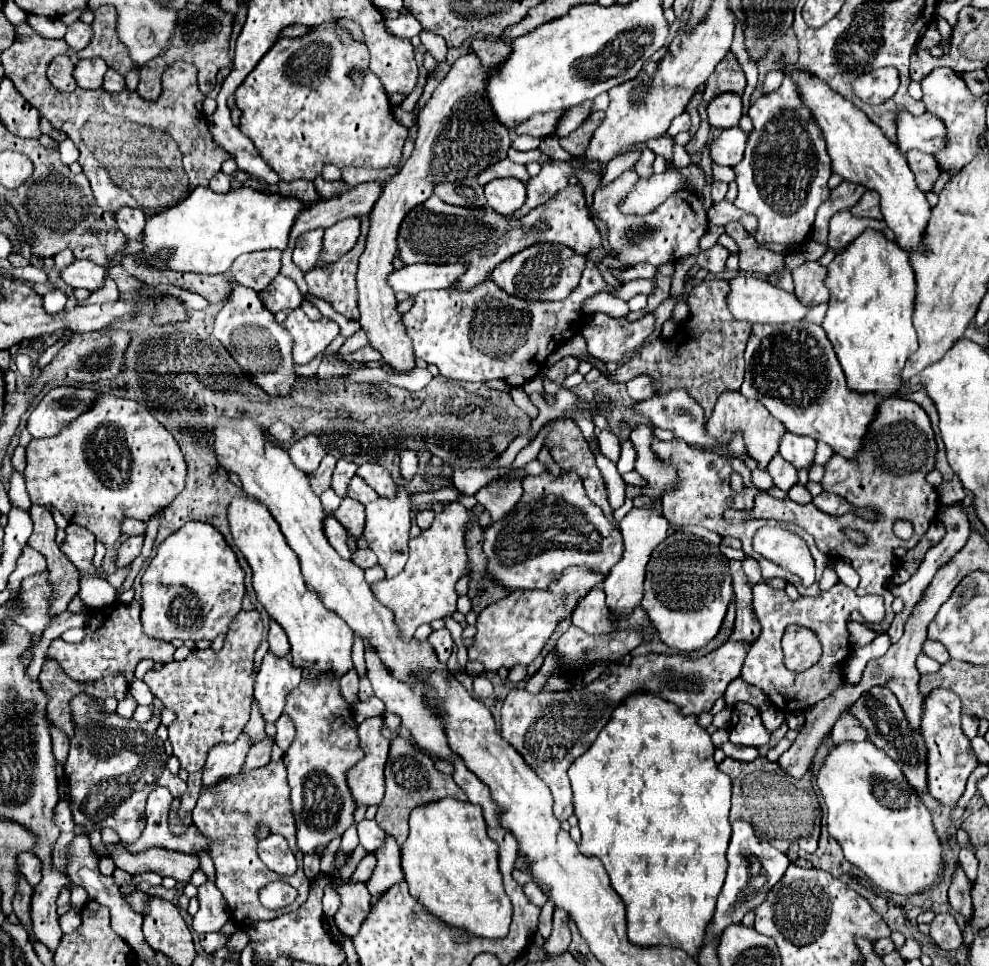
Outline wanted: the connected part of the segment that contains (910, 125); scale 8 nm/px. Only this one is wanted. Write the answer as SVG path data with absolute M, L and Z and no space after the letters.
M906 111L898 113L898 147L906 153L918 149L936 155L946 145L946 125L932 113L914 117Z

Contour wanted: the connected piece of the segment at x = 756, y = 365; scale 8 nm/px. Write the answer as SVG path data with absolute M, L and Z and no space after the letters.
M798 321L794 325L792 323L784 323L784 325L756 323L748 339L744 359L746 359L746 373L740 389L744 397L760 401L790 433L824 441L834 449L834 453L842 455L848 461L854 461L854 457L858 457L864 445L864 437L868 433L868 425L874 421L876 417L874 413L878 411L880 401L876 401L876 395L860 395L848 389L842 367L836 359L832 343L828 341L822 325L808 323L808 321Z

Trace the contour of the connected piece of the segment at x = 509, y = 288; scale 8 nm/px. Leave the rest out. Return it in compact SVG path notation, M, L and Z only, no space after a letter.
M536 243L536 245L530 245L530 249L524 249L512 257L508 257L500 265L496 265L496 269L490 273L490 277L496 285L500 285L510 295L526 297L530 301L536 301L536 299L560 301L560 299L566 299L570 295L570 291L578 285L584 265L586 265L586 257L574 253L566 245Z

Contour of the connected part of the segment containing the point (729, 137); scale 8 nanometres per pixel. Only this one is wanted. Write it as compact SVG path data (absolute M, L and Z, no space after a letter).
M740 127L726 129L718 137L712 137L708 141L710 159L716 165L734 167L742 159L744 147L746 147L746 135L740 131Z

